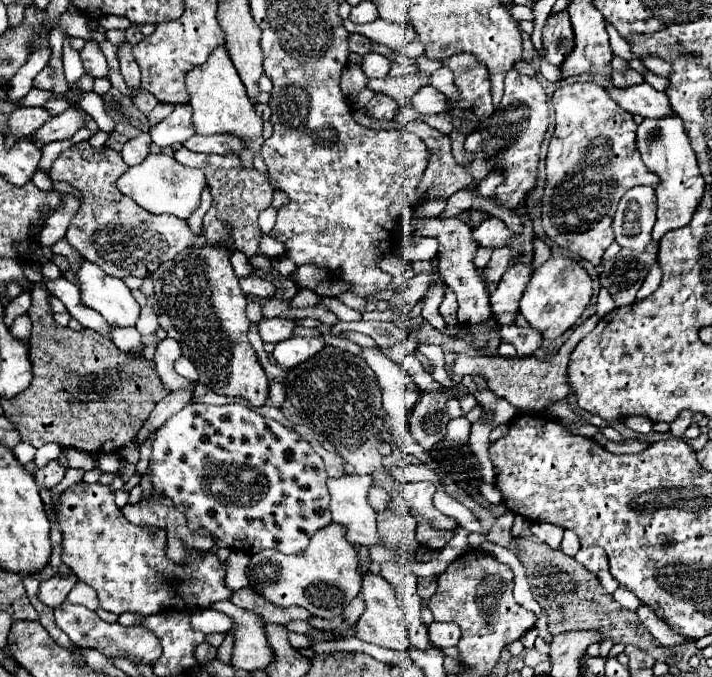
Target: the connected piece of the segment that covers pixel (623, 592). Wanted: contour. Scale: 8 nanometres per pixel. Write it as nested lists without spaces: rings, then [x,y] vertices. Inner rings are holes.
[[[619,586],[618,589],[613,593],[613,598],[616,602],[618,602],[622,607],[636,612],[637,608],[641,606],[641,602],[639,602],[639,598],[631,592],[631,590],[627,590],[624,586]]]

